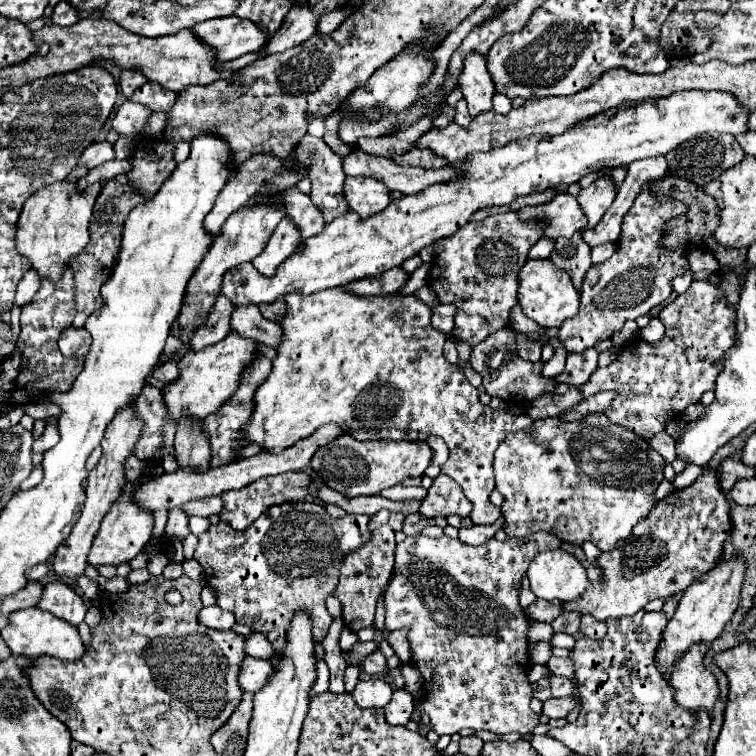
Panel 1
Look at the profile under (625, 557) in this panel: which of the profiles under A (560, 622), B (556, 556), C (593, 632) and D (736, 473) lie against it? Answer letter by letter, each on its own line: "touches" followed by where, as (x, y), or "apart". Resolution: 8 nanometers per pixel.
A: touches (573, 611)
B: touches (585, 570)
C: touches (593, 618)
D: touches (719, 483)

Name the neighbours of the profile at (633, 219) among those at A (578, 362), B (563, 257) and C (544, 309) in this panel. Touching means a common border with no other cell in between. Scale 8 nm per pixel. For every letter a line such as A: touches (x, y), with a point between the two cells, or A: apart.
A: touches (581, 351)
B: touches (584, 278)
C: touches (573, 315)

